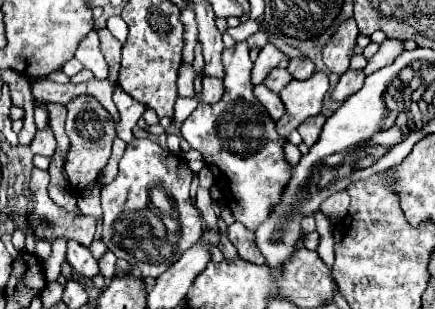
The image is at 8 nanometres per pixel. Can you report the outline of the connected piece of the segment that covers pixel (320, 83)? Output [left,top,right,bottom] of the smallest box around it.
[276,71,328,139]

